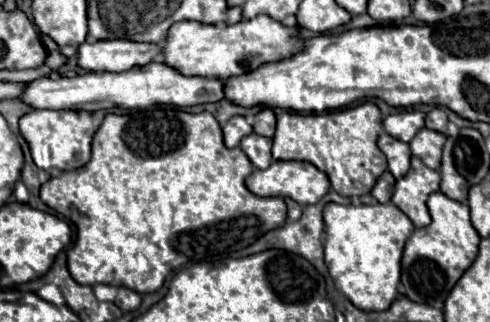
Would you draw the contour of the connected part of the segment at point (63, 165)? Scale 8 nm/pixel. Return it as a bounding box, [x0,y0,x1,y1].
[20,109,94,171]

